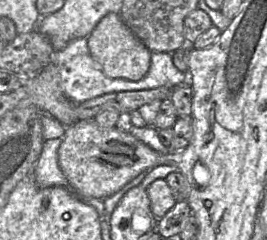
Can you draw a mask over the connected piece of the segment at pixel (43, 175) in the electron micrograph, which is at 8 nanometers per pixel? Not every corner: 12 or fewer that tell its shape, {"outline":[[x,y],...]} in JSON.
{"outline":[[62,138],[43,142],[33,168],[41,188],[70,188],[58,164]]}

